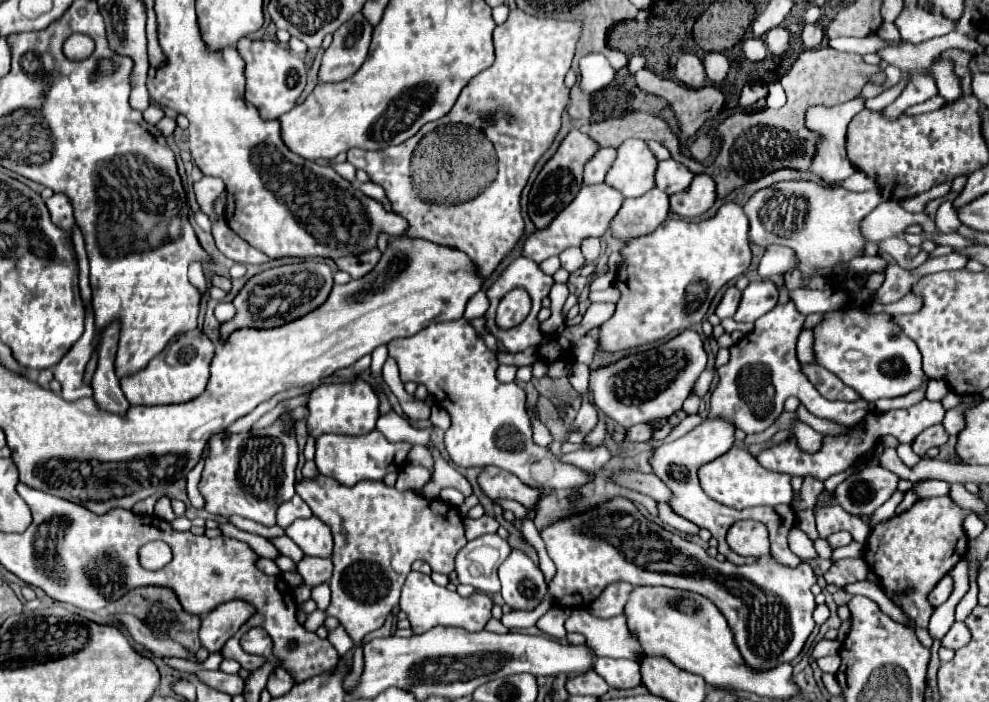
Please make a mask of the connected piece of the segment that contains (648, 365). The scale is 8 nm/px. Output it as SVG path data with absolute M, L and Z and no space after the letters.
M683 330L675 338L659 344L657 348L645 350L645 352L635 352L635 354L623 356L617 362L595 368L589 376L589 394L593 396L595 408L599 408L603 414L613 418L623 428L629 428L633 424L647 422L653 418L669 418L675 410L681 408L681 404L687 398L689 390L693 388L697 376L705 370L705 364L707 364L707 354L703 350L701 336L695 330Z

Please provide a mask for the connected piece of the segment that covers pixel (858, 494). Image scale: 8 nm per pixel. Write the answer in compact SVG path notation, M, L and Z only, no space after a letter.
M865 466L835 488L835 502L855 516L873 514L897 490L897 474L883 466Z

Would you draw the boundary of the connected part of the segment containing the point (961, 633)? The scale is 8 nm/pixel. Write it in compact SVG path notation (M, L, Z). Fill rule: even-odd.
M955 622L951 626L951 630L943 636L941 642L943 642L943 646L957 650L957 648L965 646L969 642L969 638L971 638L971 634L969 634L969 628L965 626L965 622Z

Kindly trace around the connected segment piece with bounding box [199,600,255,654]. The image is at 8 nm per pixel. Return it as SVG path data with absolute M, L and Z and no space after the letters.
M231 600L217 606L213 612L201 618L201 628L199 628L201 646L209 654L219 652L223 644L239 630L245 618L251 618L253 614L255 608L243 600Z

